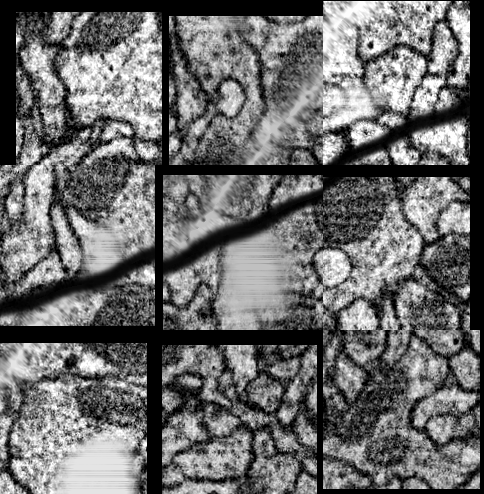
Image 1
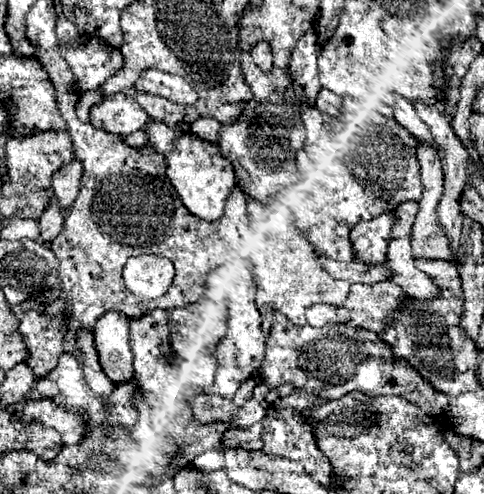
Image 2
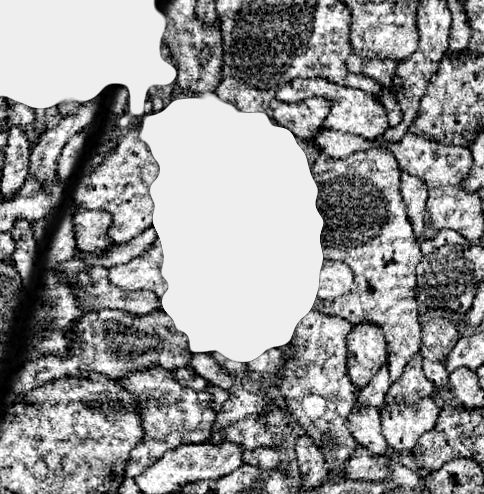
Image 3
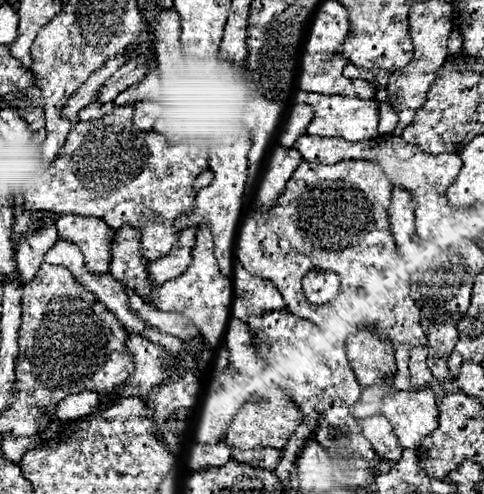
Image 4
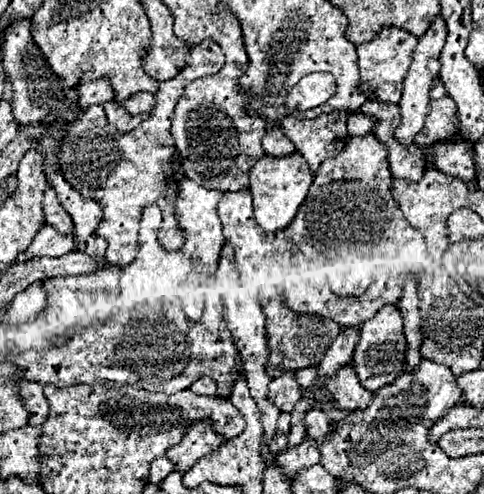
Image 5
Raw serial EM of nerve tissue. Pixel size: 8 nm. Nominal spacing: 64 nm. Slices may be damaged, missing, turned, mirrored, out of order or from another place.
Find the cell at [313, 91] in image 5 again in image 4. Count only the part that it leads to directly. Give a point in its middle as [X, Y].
[353, 119]

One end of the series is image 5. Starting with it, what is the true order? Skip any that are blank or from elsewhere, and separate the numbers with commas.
5, 1, 2, 3, 4

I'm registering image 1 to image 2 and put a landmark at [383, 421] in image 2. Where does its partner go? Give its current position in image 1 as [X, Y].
[79, 403]

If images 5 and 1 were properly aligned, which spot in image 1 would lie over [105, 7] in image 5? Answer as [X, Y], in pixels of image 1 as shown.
[130, 36]

